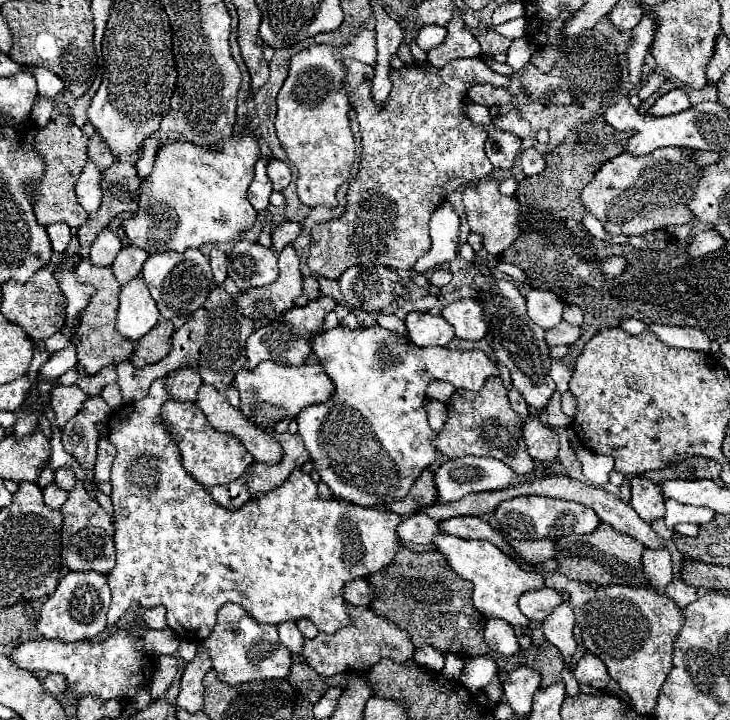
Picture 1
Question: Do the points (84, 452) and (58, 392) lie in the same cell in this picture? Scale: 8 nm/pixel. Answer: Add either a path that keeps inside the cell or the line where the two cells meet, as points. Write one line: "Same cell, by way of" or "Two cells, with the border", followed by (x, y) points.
Two cells, with the border (60, 429), (73, 416), (77, 415), (81, 406), (83, 406), (83, 402), (90, 397)

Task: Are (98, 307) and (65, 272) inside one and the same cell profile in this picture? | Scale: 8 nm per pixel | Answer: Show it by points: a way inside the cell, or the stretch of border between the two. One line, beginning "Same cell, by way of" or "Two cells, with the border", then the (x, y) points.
Two cells, with the border (73, 345), (72, 339), (78, 325), (81, 323), (82, 313), (89, 305), (91, 296), (94, 294), (93, 286), (82, 283), (77, 278), (74, 267)

